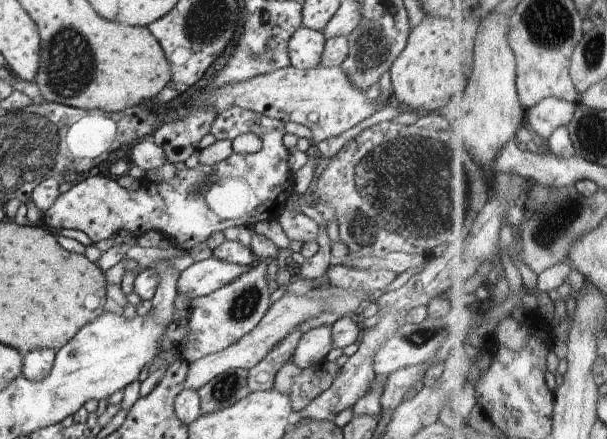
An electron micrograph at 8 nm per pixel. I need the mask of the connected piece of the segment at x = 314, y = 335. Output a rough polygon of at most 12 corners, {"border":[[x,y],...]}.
{"border":[[332,326],[303,334],[291,362],[311,368],[333,349]]}

